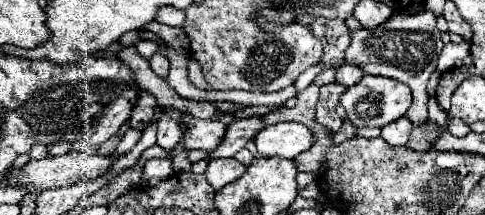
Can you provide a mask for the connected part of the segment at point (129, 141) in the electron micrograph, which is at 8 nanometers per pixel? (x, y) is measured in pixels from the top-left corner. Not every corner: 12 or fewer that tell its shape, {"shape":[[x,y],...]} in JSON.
{"shape":[[129,128],[110,158],[132,150],[142,130]]}

